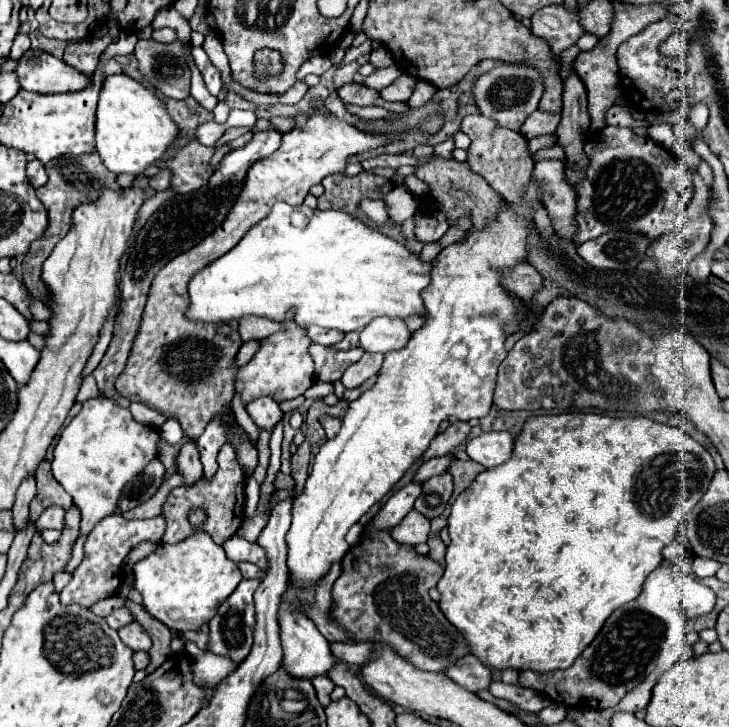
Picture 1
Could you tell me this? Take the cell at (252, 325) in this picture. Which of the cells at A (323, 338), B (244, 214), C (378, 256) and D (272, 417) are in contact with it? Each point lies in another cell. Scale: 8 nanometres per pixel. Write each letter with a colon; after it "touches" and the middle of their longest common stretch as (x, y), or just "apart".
A: apart
B: touches (240, 336)
C: touches (261, 316)
D: apart

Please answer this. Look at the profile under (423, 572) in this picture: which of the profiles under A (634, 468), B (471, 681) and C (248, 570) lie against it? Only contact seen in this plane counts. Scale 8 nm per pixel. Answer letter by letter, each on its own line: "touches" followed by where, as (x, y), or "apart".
A: touches (454, 626)
B: touches (456, 661)
C: apart

